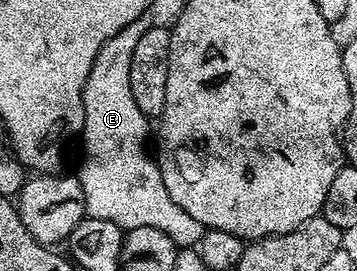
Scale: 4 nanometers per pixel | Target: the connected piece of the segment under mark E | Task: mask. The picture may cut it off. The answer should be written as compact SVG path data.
M144 18L130 22L130 26L122 26L122 30L118 30L118 34L114 34L114 38L110 38L101 46L94 58L94 66L90 66L90 74L86 78L86 86L82 94L82 106L84 107L84 127L82 129L82 136L84 135L84 153L80 156L80 172L78 171L78 179L82 186L82 194L84 195L84 211L88 216L102 218L106 222L114 222L117 226L125 230L142 226L150 226L157 230L162 230L163 234L168 234L176 243L178 249L192 250L199 245L202 234L206 231L205 226L202 222L198 222L198 218L190 218L190 214L186 214L186 210L182 210L182 206L178 206L178 202L174 202L174 198L170 198L170 194L166 190L166 182L162 182L160 167L156 165L155 159L150 155L150 144L148 148L149 117L144 116L142 110L138 110L137 104L134 103L134 94L130 90L130 61L133 60L134 50L138 47L138 38L142 38L142 34L146 34L148 27L150 27L149 21Z

